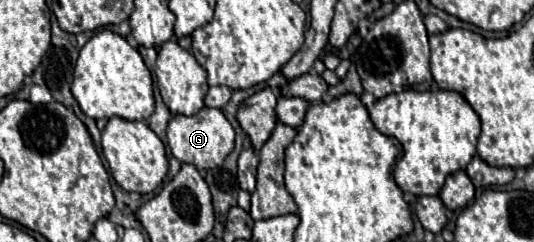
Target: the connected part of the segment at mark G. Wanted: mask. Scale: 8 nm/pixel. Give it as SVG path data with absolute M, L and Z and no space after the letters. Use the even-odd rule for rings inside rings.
M202 107L196 115L174 115L166 129L168 145L172 155L182 163L192 163L196 169L212 169L216 165L222 165L226 155L234 147L234 129L230 121L224 117L220 109L214 107Z

